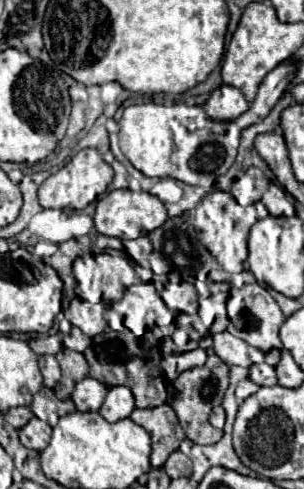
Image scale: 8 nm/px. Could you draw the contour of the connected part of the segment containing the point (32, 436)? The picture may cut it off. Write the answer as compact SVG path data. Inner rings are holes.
M36 416L24 428L20 428L18 432L20 432L20 442L26 448L32 448L32 450L38 450L38 452L48 446L50 436L52 436L52 428Z

